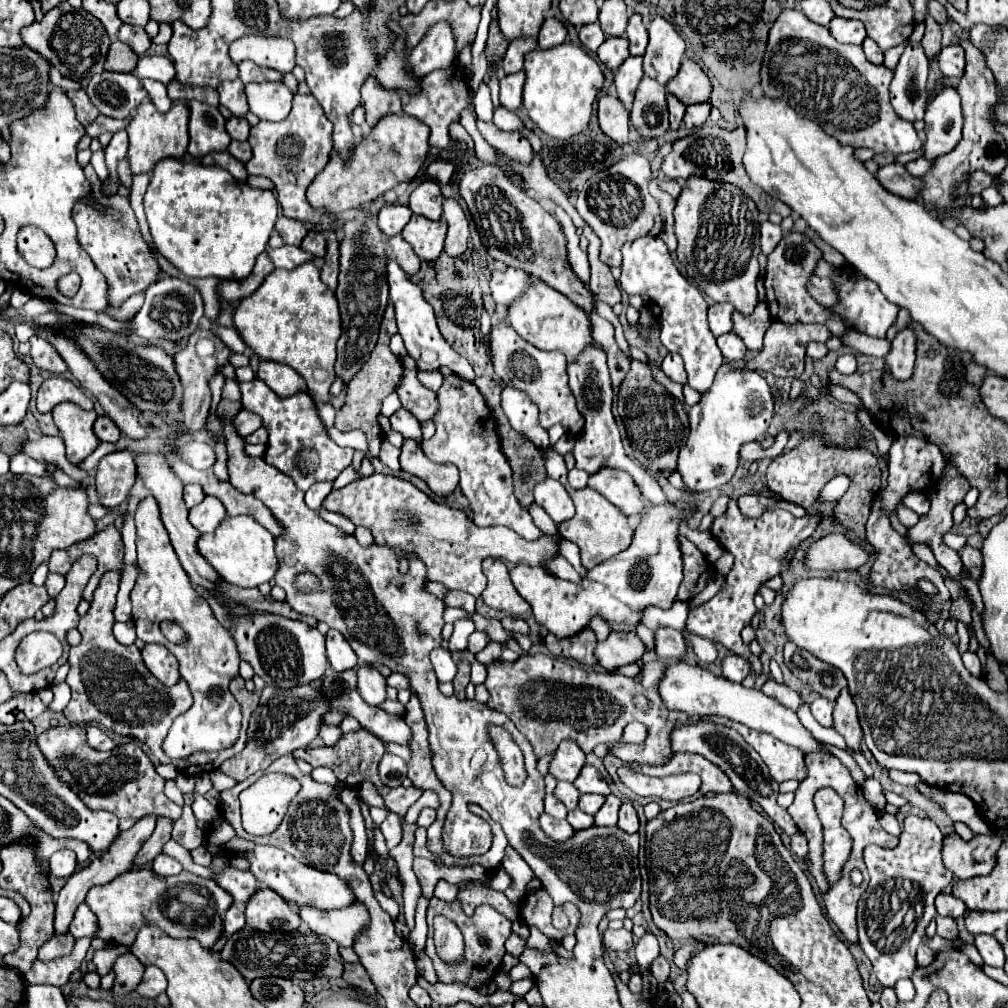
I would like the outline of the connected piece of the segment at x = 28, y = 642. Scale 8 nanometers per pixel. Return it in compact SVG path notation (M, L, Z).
M34 632L20 642L16 650L16 662L24 674L32 674L54 664L60 654L62 644L54 636L48 632Z

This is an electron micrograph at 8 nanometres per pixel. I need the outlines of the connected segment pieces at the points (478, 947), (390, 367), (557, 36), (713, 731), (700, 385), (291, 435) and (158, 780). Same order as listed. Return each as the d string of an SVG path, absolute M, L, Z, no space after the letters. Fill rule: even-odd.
M432 898L432 902L430 902L430 912L426 912L426 918L428 918L426 954L432 958L434 968L436 968L436 972L438 972L438 976L440 976L442 982L454 982L454 980L456 980L456 982L464 982L464 984L476 988L476 986L480 986L482 982L490 982L490 980L498 974L502 956L506 954L504 942L506 942L506 938L512 934L512 930L510 930L512 922L510 922L506 916L494 912L494 908L490 908L490 906L482 906L482 908L478 908L478 912L476 912L472 918L468 918L468 916L462 912L462 908L458 908L458 900L456 900L454 904L442 904L442 900ZM434 916L444 916L444 918L452 920L454 924L458 924L458 928L462 930L466 948L464 948L464 960L458 962L458 966L448 966L444 960L440 960L440 956L436 956L436 947L434 940L432 940L432 920L434 920Z
M388 304L382 324L380 324L380 338L378 344L372 352L372 356L368 358L368 362L360 368L360 372L346 384L346 402L344 406L336 412L336 428L338 430L362 430L368 438L368 452L370 456L378 456L380 454L380 446L384 440L384 434L380 436L380 424L378 424L378 414L382 408L382 400L392 394L402 378L402 360L398 356L394 356L388 348L390 336L396 334L396 320L394 320L394 306Z
M546 18L538 34L538 50L526 54L524 58L526 82L524 82L524 102L522 102L530 120L544 134L562 140L582 132L588 126L592 104L604 82L598 62L584 48L564 40L566 40L564 24L556 18Z
M698 722L698 724L682 724L672 732L672 750L674 752L694 752L700 754L704 758L708 758L712 764L716 764L718 768L722 768L726 772L726 776L732 780L734 790L740 792L742 796L746 796L748 800L756 802L762 806L762 810L766 812L766 816L780 826L788 836L794 836L798 832L794 820L790 818L790 814L786 812L786 808L778 806L776 798L778 798L778 784L774 782L774 778L770 776L766 764L762 762L762 758L758 756L758 752L754 752L754 748L750 748L742 736L726 726L714 724L714 722Z
M644 236L638 238L634 242L626 242L622 246L622 276L620 276L620 286L622 290L626 290L628 294L640 294L640 298L644 300L646 308L656 316L658 326L660 326L660 342L670 350L682 356L686 372L688 372L687 383L702 393L708 390L714 380L714 372L718 370L718 366L724 362L720 348L716 346L716 338L708 328L708 320L706 320L706 310L708 304L702 298L702 294L678 272L678 268L674 266L670 252L666 248L666 244L658 238L658 236Z
M258 378L250 382L240 382L238 386L242 392L242 406L248 410L252 408L258 416L262 416L262 424L268 430L268 446L264 460L270 466L276 466L286 476L290 476L300 490L308 490L316 482L332 482L344 468L352 464L354 450L340 448L328 436L308 394L294 394L282 398Z
M68 724L54 726L38 736L38 746L50 764L54 764L56 772L70 784L70 788L82 798L82 802L92 810L108 810L114 812L120 820L120 828L132 828L142 816L164 814L176 820L182 814L182 808L174 804L164 794L164 778L156 772L156 766L146 756L146 752L134 744L116 746L110 752L98 752L86 742L86 726ZM88 764L96 768L96 772L88 772Z

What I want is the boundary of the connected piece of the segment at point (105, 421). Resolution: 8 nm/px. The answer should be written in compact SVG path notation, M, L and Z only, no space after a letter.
M100 416L94 424L94 432L102 442L118 442L120 440L120 430L118 426L108 418L108 416Z

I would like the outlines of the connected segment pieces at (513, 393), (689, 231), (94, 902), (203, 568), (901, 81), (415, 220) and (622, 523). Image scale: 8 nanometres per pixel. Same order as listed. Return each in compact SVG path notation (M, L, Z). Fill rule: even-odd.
M506 386L502 390L502 406L510 420L510 426L516 432L526 434L532 440L532 444L540 450L546 450L550 446L548 432L544 428L538 428L538 410L534 408L532 400L524 392Z
M690 176L676 200L674 234L678 238L678 260L686 266L688 278L714 302L730 302L738 312L750 316L758 304L758 254L760 254L760 212L754 202L734 184L722 180L706 180L704 176Z
M136 868L136 870L130 870L130 872L124 872L122 876L116 876L112 882L108 884L102 884L102 886L96 886L96 888L90 888L88 890L88 896L86 896L86 904L92 908L92 912L98 916L98 924L100 924L100 932L98 932L98 938L106 940L106 942L116 942L116 944L126 944L130 946L138 934L138 928L144 920L152 922L152 924L158 924L164 932L168 932L168 918L164 916L164 908L162 908L162 900L164 900L164 894L170 890L170 888L176 888L176 886L182 886L182 884L192 884L192 886L198 886L198 888L206 888L210 892L210 898L214 902L214 918L210 920L210 926L204 926L204 928L194 928L192 936L204 946L204 948L212 948L214 942L218 940L220 936L220 930L222 930L222 924L220 924L220 916L226 908L230 908L232 904L232 896L228 892L224 892L214 880L204 880L188 870L182 870L178 876L170 876L170 878L162 878L158 874L154 874L150 868Z
M134 452L134 462L136 462L136 468L138 468L138 478L140 482L152 492L152 496L156 498L158 506L160 506L160 514L162 514L162 522L168 530L168 536L170 536L170 542L180 558L180 564L182 568L186 570L186 574L190 576L192 584L200 584L204 588L208 588L210 592L214 590L214 580L218 580L218 574L214 570L210 570L210 564L206 564L206 560L202 560L202 556L198 556L198 550L196 550L196 540L200 536L198 530L192 528L192 524L188 522L188 508L184 506L184 500L182 500L182 482L180 478L174 474L174 470L170 468L170 464L166 462L164 454L154 454L154 452Z
M920 44L908 46L894 70L894 80L890 84L890 96L896 94L894 110L900 118L914 122L924 118L928 104L928 58Z
M412 216L402 230L402 236L422 260L434 260L444 248L446 220L434 222L424 216Z
M548 452L548 458L546 458L546 472L548 472L550 478L558 480L558 482L568 490L570 498L574 500L574 506L576 506L574 518L570 518L570 520L558 524L558 530L560 530L560 534L562 534L566 540L574 542L574 544L580 548L582 566L584 566L586 570L592 570L594 566L602 564L604 560L616 556L618 552L622 552L622 550L626 550L626 548L630 546L630 540L632 540L634 530L628 526L626 516L624 516L614 504L610 504L606 498L602 498L602 496L600 496L596 490L592 490L592 488L586 486L586 488L582 488L582 490L574 490L574 488L568 484L568 480L566 480L568 470L566 470L564 458L562 458L560 454Z

